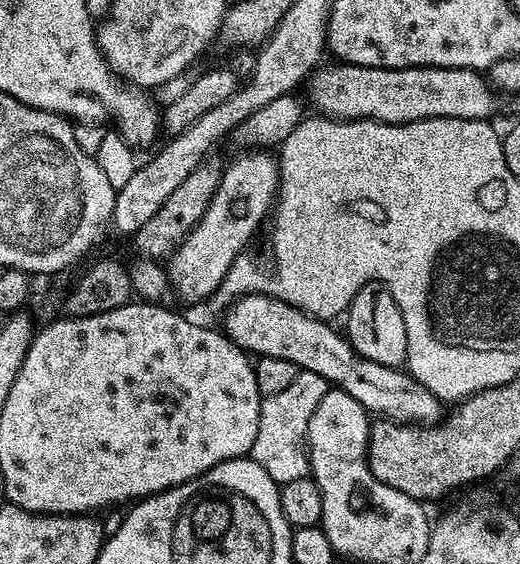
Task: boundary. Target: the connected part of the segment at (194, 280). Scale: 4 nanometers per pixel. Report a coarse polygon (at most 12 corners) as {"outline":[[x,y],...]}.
{"outline":[[278,159],[226,165],[166,261],[171,291],[210,301],[280,190]]}

